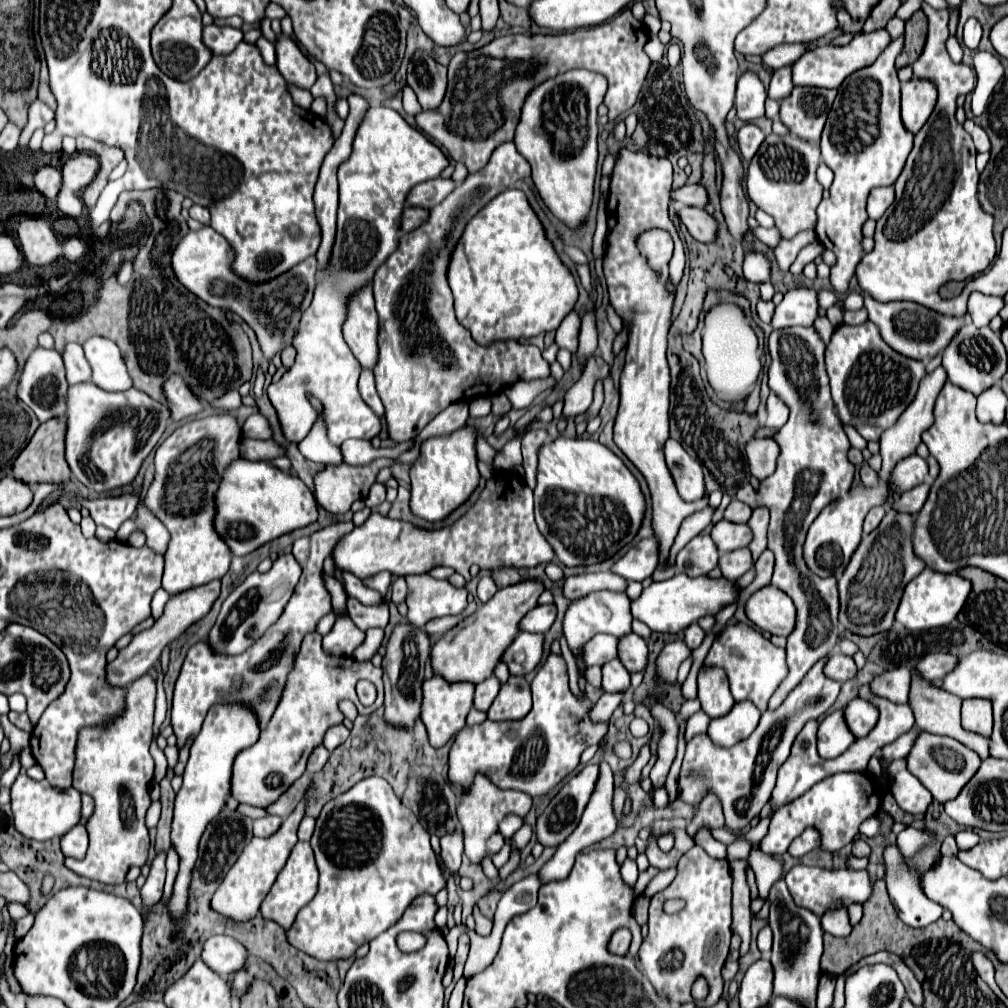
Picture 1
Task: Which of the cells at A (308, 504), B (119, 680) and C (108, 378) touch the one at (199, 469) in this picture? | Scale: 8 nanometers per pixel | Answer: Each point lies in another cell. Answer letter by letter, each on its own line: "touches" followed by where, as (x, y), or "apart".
A: touches (214, 509)
B: touches (196, 587)
C: apart

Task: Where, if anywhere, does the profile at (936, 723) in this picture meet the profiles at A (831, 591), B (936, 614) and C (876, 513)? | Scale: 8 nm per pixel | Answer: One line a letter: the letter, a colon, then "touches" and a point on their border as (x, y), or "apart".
A: apart
B: apart
C: apart

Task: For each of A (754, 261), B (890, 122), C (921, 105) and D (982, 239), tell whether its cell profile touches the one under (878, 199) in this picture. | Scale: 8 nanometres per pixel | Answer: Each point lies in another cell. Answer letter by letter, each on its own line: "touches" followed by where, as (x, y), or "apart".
A: apart
B: touches (868, 195)
C: apart
D: touches (890, 205)

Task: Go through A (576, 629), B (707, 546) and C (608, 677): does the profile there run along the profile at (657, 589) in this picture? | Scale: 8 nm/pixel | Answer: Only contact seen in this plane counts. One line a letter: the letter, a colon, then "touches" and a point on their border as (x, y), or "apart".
A: touches (630, 611)
B: touches (690, 575)
C: apart

